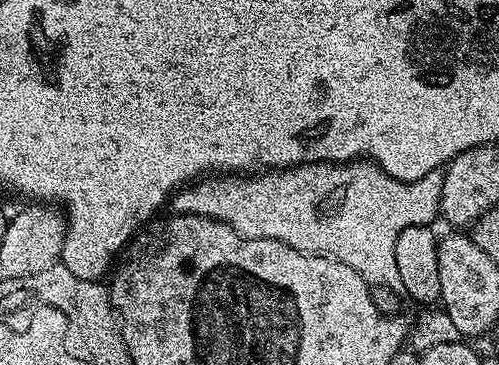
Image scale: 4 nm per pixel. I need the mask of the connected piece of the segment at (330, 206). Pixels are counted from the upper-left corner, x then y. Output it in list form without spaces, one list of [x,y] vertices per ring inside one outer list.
[[[363,158],[350,160],[347,164],[298,164],[295,168],[264,170],[259,174],[245,175],[243,178],[236,174],[230,174],[225,178],[206,178],[201,182],[191,183],[171,197],[170,208],[172,204],[171,211],[177,216],[205,216],[211,220],[221,220],[230,225],[233,232],[251,240],[257,240],[258,238],[277,240],[299,252],[311,252],[314,256],[328,256],[331,260],[337,260],[353,268],[370,286],[381,284],[382,286],[390,286],[390,290],[403,293],[404,288],[401,275],[398,274],[398,267],[395,262],[395,242],[398,241],[398,236],[402,234],[402,230],[406,230],[407,227],[428,226],[433,223],[431,221],[432,219],[437,219],[440,216],[440,199],[442,198],[443,181],[443,171],[431,172],[430,174],[426,174],[426,178],[418,178],[414,182],[395,180],[390,174],[383,172],[377,164]]]

